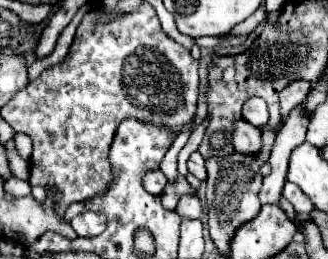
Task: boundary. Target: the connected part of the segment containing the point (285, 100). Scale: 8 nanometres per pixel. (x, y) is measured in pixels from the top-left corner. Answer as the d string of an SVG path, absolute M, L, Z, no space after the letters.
M297 80L297 82L291 82L289 86L285 86L279 94L281 114L289 114L293 110L293 106L299 106L307 98L309 90L311 90L311 84L305 80Z

